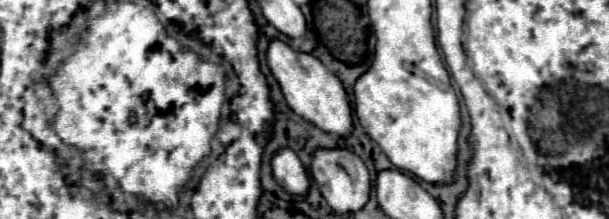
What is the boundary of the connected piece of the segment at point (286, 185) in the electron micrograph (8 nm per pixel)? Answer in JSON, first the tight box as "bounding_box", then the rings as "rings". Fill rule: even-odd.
{"bounding_box":[272,149,310,195],"rings":[[[282,149],[272,159],[272,169],[280,187],[290,195],[306,195],[310,191],[310,179],[306,167],[300,163],[292,149]]]}

